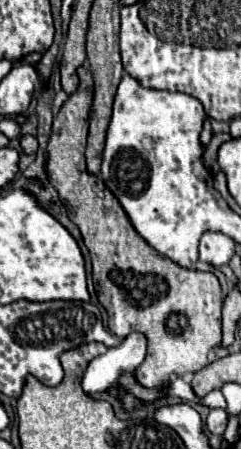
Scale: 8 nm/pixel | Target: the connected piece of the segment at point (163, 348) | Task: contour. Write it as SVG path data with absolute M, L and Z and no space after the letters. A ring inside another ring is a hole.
M86 67L78 69L78 77L78 91L68 97L60 113L54 117L46 161L48 179L58 191L64 207L72 211L70 219L78 225L84 245L90 251L94 279L100 287L100 303L106 307L110 317L108 329L118 337L126 337L132 331L146 335L148 351L144 361L136 367L134 377L144 387L160 387L184 373L194 373L206 367L208 353L220 345L220 283L212 273L182 269L168 257L156 253L136 233L118 199L104 187L104 181L84 169L84 145L94 81Z

